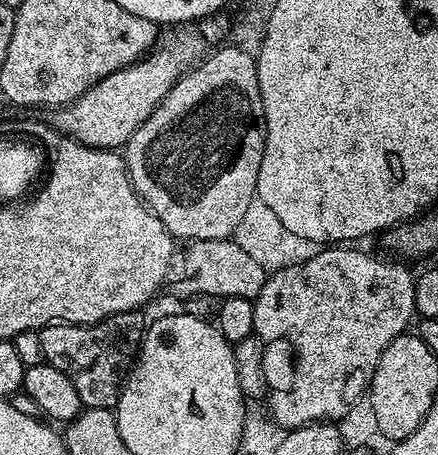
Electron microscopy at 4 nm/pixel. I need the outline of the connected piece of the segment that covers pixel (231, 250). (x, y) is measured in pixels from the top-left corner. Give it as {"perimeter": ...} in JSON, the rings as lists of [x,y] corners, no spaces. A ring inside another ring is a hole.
{"perimeter":[[[229,238],[227,240],[194,240],[191,241],[191,243],[189,243],[185,248],[188,249],[185,250],[184,257],[182,257],[183,256],[183,252],[182,252],[182,255],[179,257],[178,260],[178,268],[180,264],[180,281],[178,281],[177,284],[173,286],[173,288],[170,288],[171,295],[182,296],[182,297],[219,296],[221,298],[225,296],[233,296],[234,298],[246,298],[247,300],[255,301],[257,294],[259,294],[260,291],[262,290],[262,286],[266,281],[268,281],[269,273],[265,272],[262,266],[258,266],[258,263],[254,262],[254,259],[250,258],[250,256],[247,255],[246,252],[243,251],[240,246],[236,245],[232,238]]]}

